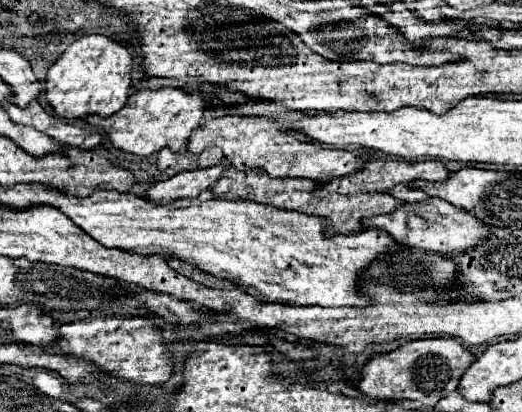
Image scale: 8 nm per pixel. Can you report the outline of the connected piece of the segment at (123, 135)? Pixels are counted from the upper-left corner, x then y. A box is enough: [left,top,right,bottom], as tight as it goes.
[85,87,205,155]

